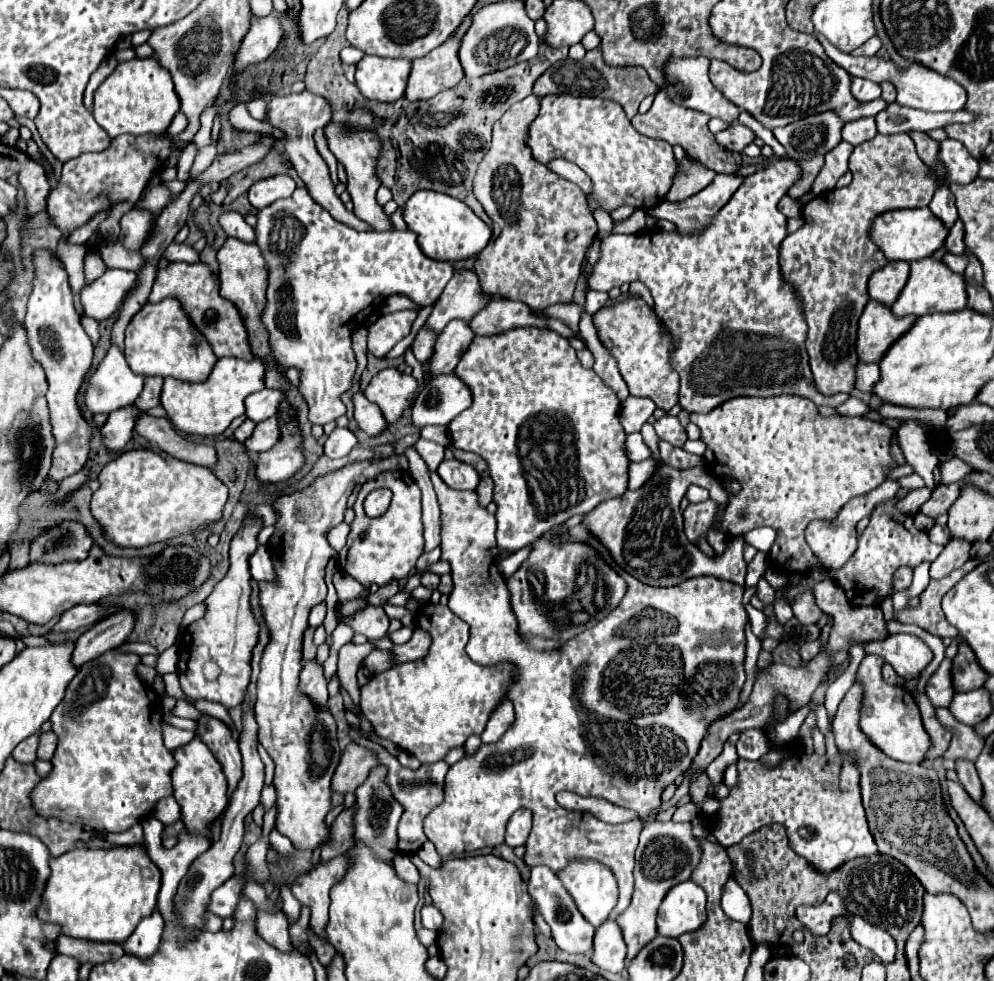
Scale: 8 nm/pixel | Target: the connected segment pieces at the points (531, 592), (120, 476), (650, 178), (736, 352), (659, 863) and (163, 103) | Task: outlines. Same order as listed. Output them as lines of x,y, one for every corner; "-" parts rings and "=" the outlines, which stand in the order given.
558,526
544,536
540,536
534,542
534,550
528,556
528,560
520,566
520,570
506,580
508,592
510,592
510,604
514,610
514,616
518,620
518,636
528,636
524,638
532,648
542,650
542,652
552,652
564,646
568,640
572,640
576,634
584,632
586,628
592,628
596,622
600,622
604,616
608,616
622,600
626,592
624,580
586,544
564,544
560,548
550,544
550,538
566,530
564,526
=
130,450
106,464
98,476
100,488
92,496
92,514
102,524
108,538
116,544
128,548
142,548
152,542
162,542
174,538
182,532
190,532
204,526
210,526
214,520
220,518
222,508
228,498
228,488
208,470
202,466
190,466
182,460
164,460
160,454
152,450
=
568,94
544,96
540,114
532,122
528,134
530,134
528,146
532,148
532,156
538,162
548,164
554,158
564,158
564,160
578,164
588,174
588,178
592,180
592,192
586,196
590,212
594,212
598,208
602,208
606,212
614,212
620,206
634,206
634,208
648,210
650,206
656,206
666,198
666,194
672,186
672,178
678,168
672,146
666,140
654,140
654,138
638,134
632,128
630,120
626,118
620,104
616,104
612,100
574,98
=
772,157
772,162
754,174
750,174
742,186
736,190
736,194
730,198
730,202
710,220
706,228
702,228
698,234
680,234
678,228
664,232
664,230
652,230
652,232
636,232
636,234
610,234
600,242
600,260
596,262
596,268
592,270
592,276
588,280
588,286
592,290
602,290
608,292
612,288
620,288
622,284
640,280
654,298
656,304
656,314
662,318
666,324
670,336
672,336
672,348
670,348
670,362
676,368
680,376
680,400
678,404
688,410
688,412
710,412
714,406
722,404
724,400
730,400
734,396
778,396
778,394
800,394
804,398
814,400
816,404
828,404
836,408
842,404
848,396
846,394
834,394
834,396
822,396
820,392
814,390
812,382
812,372
808,368
808,354
804,348
804,338
806,338
806,322
800,312
800,304
796,302
796,296
792,288
780,278
780,268
778,268
778,246
786,236
786,216
776,208
778,200
788,192
788,188
800,178
800,166
789,158
=
644,822
640,844
636,848
636,868
634,868
634,896
630,906
618,916
618,926
622,928
624,942
628,946
628,960
634,958
644,944
656,936
656,912
666,892
688,880
692,870
700,860
700,848
692,836
692,824
682,822
=
132,58
118,64
94,92
94,118
110,138
120,134
162,134
178,110
180,100
174,92
172,76
156,58

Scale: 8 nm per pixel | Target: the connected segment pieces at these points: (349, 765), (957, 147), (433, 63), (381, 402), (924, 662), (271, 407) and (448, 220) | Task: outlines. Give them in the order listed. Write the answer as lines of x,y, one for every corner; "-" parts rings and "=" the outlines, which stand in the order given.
348,744
332,776
332,792
338,792
338,794
354,792
364,782
370,768
376,764
378,760
370,750
358,744
=
946,138
940,142
938,148
938,162
944,164
946,176
938,176
936,170
932,166
928,166
928,176
932,176
940,186
948,186
948,184
970,184
976,176
978,176
978,160
974,160
968,150
964,148
964,144
=
446,40
440,48
434,48
428,56
412,62
412,72
408,78
406,100
428,100
442,90
456,86
462,78
462,66
458,62
460,40
=
384,368
372,376
364,396
380,406
386,422
396,422
412,404
408,400
416,394
416,390
418,384
412,376
402,374
396,368
=
888,634
886,640
868,644
865,652
884,658
904,680
918,676
932,660
932,650
914,634
=
264,388
246,398
246,416
254,422
266,420
278,412
282,402
284,402
284,394
280,390
=
418,190
410,196
404,206
404,222
408,230
416,232
420,250
432,260
466,260
476,256
490,240
490,228
464,202
432,190

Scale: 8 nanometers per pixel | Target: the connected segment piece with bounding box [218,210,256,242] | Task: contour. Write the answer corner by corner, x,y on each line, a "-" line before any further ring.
234,210
222,212
220,218
218,218
218,222
220,222
220,226
224,228
224,232
226,232
228,236
236,236
236,238
246,240
246,242
254,242
254,240
256,240
254,228
248,226
248,224
244,222
244,218
242,218
238,212
234,212

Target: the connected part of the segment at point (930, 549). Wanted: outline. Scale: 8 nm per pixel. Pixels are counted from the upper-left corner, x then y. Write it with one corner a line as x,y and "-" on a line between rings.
894,498
894,500
888,500
886,504
880,504
874,512
872,512
872,518
870,518
870,524
868,524
868,528
862,532
862,536
858,538
858,550
854,552
854,556
848,560
848,564
844,564
840,570
832,570
832,572
828,572
830,576
832,576
832,580
838,584
838,586
842,586
844,588
844,592
846,592
846,596
848,596
848,600
854,604
854,606
874,606
874,604
880,604
886,596
890,596
892,594
892,574
896,572
896,568
900,568
900,566
918,566
918,564
922,564
922,562
934,562
936,558
938,558
938,554
942,552
942,546
936,546
936,544
932,544
930,540
928,540
928,534
926,532
922,532
922,530
918,530
916,526
914,526
914,522
912,522
912,516
908,516
908,514
902,514
902,512
898,512
896,508
894,508
894,502
896,502
898,498

